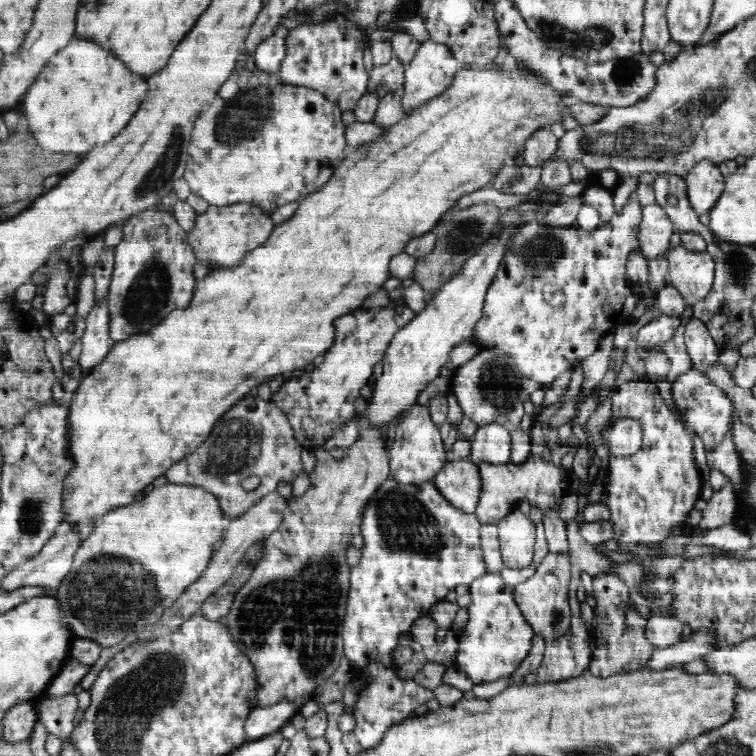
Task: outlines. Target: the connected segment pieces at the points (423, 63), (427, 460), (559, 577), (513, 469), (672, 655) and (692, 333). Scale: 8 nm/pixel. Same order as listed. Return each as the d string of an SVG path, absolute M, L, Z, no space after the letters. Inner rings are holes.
M427 41L419 47L415 55L414 59L405 65L403 93L400 98L400 109L405 116L439 97L451 86L459 73L459 63L446 46Z
M414 402L407 410L402 421L394 428L392 446L389 450L391 478L401 484L422 485L432 481L438 470L450 458L450 448L444 442L441 425L433 421L429 405Z
M569 550L549 551L536 571L524 582L514 586L513 593L517 600L520 611L528 619L528 623L534 627L535 634L541 632L546 639L556 638L564 634L564 630L570 627L571 609L568 603L568 588L570 588L570 557Z
M531 455L524 464L518 464L518 466L510 462L492 464L475 456L470 456L468 460L476 465L480 474L481 492L474 514L481 525L497 526L510 515L522 498L530 498L532 506L539 506L544 512L549 505L554 505L556 509L559 509L562 497L572 493L564 471L553 461L546 461L542 456L536 458Z
M716 625L692 629L686 639L669 647L656 649L648 666L651 668L672 668L682 664L690 664L696 660L705 660L712 653L722 648L719 630Z
M692 316L684 326L684 343L693 362L693 368L699 371L704 370L706 364L716 360L720 354L708 327L695 316Z

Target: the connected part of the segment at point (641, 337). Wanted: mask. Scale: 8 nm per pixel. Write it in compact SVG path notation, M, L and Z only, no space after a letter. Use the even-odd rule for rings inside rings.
M658 315L639 329L636 336L638 350L643 354L658 350L674 338L679 326L680 317Z

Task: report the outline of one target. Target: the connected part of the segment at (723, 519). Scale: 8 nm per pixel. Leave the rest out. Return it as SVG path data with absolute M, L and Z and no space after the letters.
M732 482L725 483L713 493L707 502L707 508L703 511L703 521L698 526L707 530L734 523L734 518L737 516L738 494Z

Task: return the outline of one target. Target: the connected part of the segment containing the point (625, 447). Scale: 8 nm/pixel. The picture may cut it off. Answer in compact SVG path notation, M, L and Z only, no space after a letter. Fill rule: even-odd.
M624 417L623 419L618 419L612 428L606 426L604 438L608 450L617 455L628 456L640 450L642 427L640 427L640 423L636 422L636 419Z

